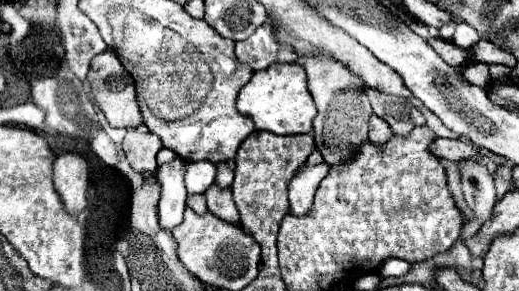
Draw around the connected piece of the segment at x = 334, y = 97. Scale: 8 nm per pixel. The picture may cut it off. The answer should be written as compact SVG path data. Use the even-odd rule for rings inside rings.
M319 56L303 58L303 68L307 72L309 92L317 106L317 116L313 120L315 150L321 152L325 164L337 168L337 166L353 160L355 150L361 146L361 142L367 140L371 106L363 92L365 86L361 82L361 78L353 76L347 70L345 64L331 60L331 58L319 58Z

